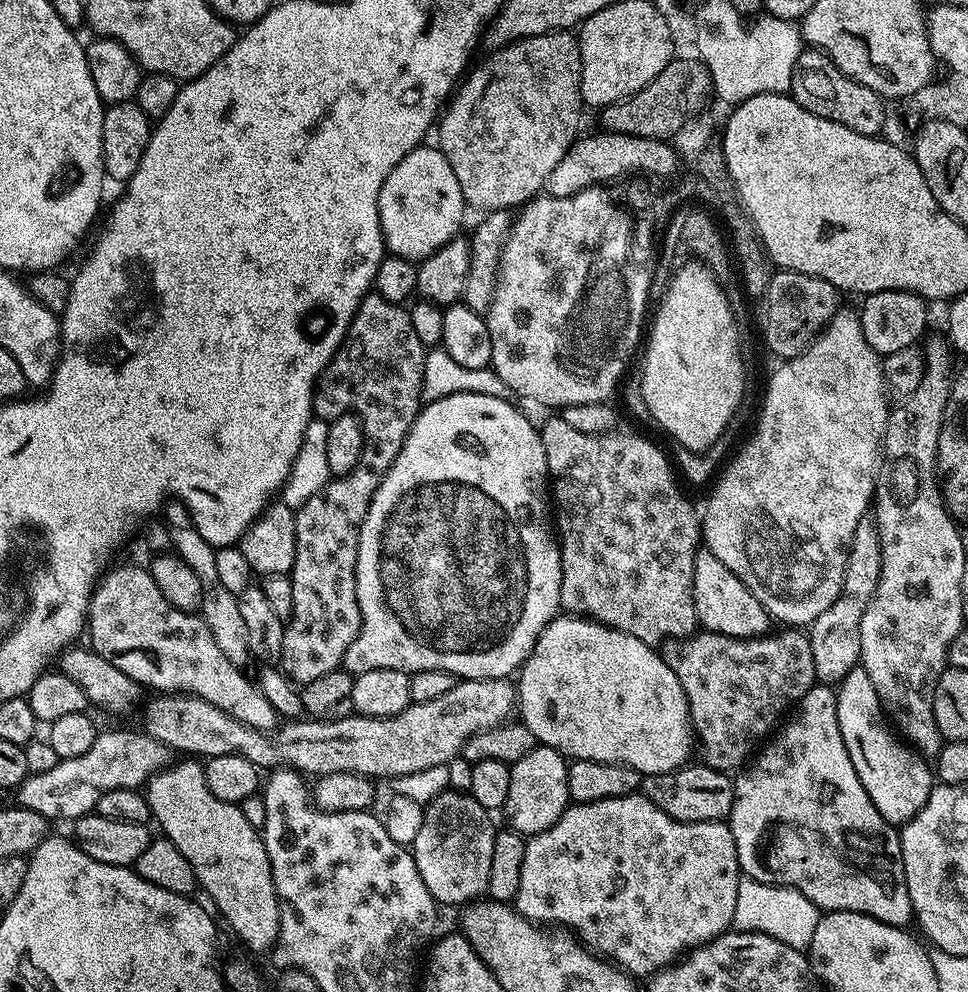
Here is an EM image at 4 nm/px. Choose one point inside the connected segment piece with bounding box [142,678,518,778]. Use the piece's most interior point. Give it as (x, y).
(423, 735)

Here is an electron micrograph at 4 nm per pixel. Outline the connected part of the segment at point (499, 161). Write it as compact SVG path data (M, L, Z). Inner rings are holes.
M553 30L541 36L525 36L487 54L476 69L473 67L461 79L438 120L439 150L446 162L450 162L454 178L458 178L465 205L469 209L477 208L480 214L519 209L543 189L550 170L562 160L581 131L582 109L580 46L571 31Z

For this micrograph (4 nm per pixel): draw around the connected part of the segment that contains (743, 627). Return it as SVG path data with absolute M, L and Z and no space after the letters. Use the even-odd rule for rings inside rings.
M707 550L697 552L694 558L694 610L697 621L707 631L739 640L755 640L757 636L767 636L771 629L768 627L774 624L762 602L758 602L748 587Z

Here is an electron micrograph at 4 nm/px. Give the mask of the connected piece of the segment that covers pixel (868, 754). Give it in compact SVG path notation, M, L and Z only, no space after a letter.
M862 666L854 667L846 678L841 680L836 692L838 706L838 730L842 730L842 742L846 742L846 754L850 754L850 762L854 762L854 774L862 778L862 786L866 786L866 794L870 794L870 802L893 826L903 826L912 820L922 806L926 806L926 798L930 798L934 787L934 772L929 761L921 756L915 748L909 746L893 729L886 719L884 709L880 707L880 699L874 690L874 682L870 682L870 674Z

